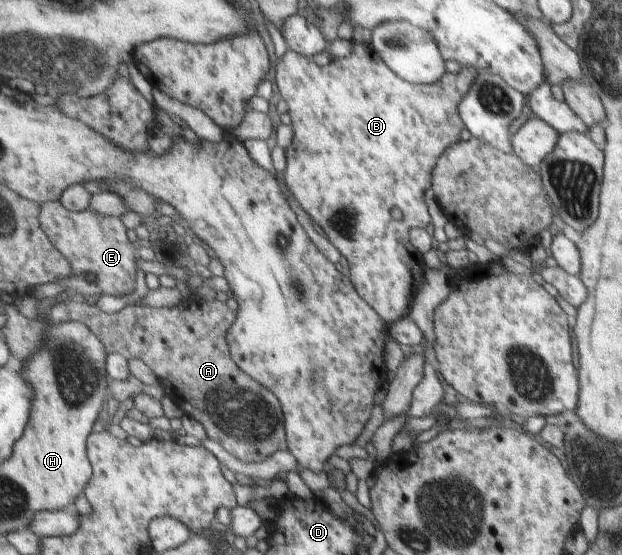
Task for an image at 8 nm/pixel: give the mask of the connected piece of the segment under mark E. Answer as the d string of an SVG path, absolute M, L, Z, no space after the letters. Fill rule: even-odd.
M60 200L49 201L41 204L39 220L41 221L44 231L50 236L57 248L67 257L70 262L72 273L64 279L60 279L60 285L64 286L63 296L88 296L98 298L106 296L128 296L136 287L136 271L138 271L138 251L137 242L130 241L128 229L122 223L120 217L107 216L98 213L90 208L87 210L74 211L69 210ZM94 275L94 281L88 277Z

